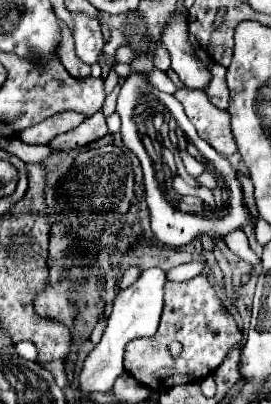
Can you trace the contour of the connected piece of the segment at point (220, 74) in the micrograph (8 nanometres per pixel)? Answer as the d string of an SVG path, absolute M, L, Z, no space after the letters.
M215 61L209 63L209 69L211 69L213 79L211 79L211 85L207 87L207 97L217 109L227 109L229 107L229 89L225 81L227 69L223 65L217 65Z

